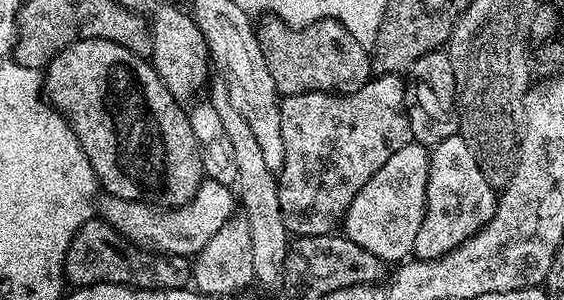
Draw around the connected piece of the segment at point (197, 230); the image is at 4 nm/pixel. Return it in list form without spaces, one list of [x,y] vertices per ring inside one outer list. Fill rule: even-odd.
[[[206,178],[201,181],[195,198],[178,208],[158,208],[144,204],[142,200],[124,200],[105,194],[99,200],[99,216],[116,232],[123,234],[126,240],[141,248],[193,258],[203,250],[203,246],[207,246],[207,242],[211,242],[211,238],[215,238],[215,234],[219,234],[225,224],[234,219],[233,204],[235,208],[235,192],[232,187]]]

